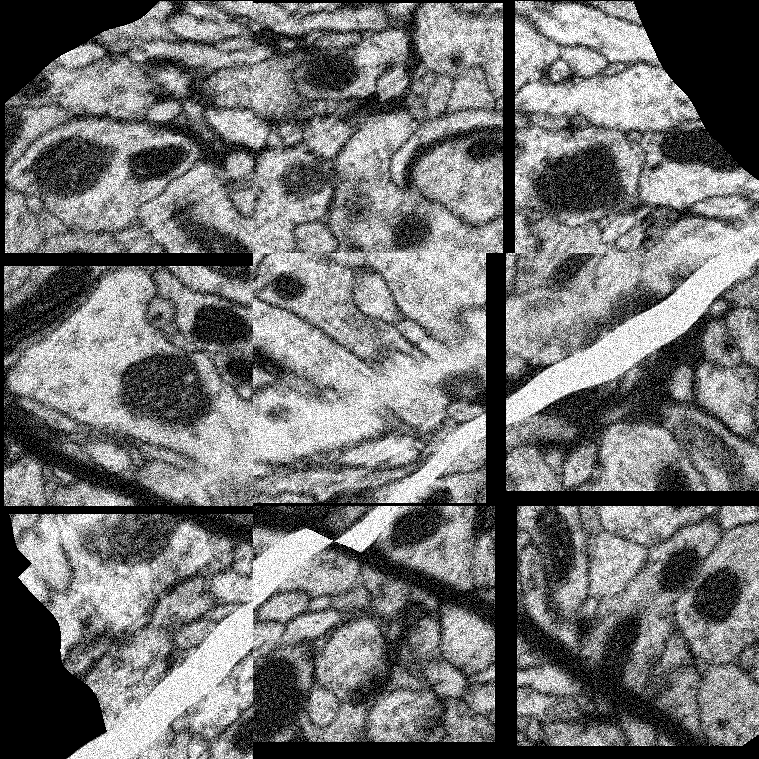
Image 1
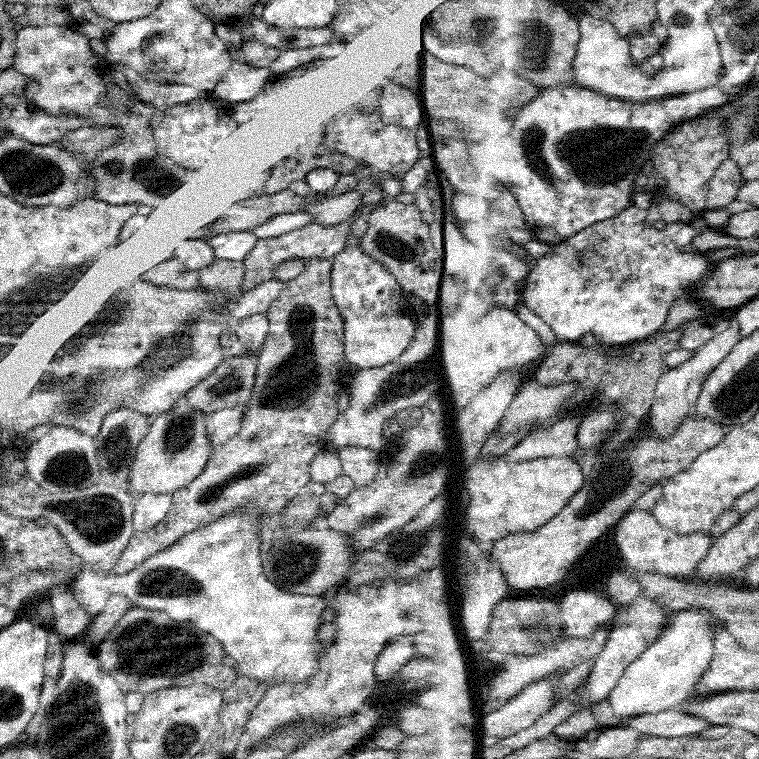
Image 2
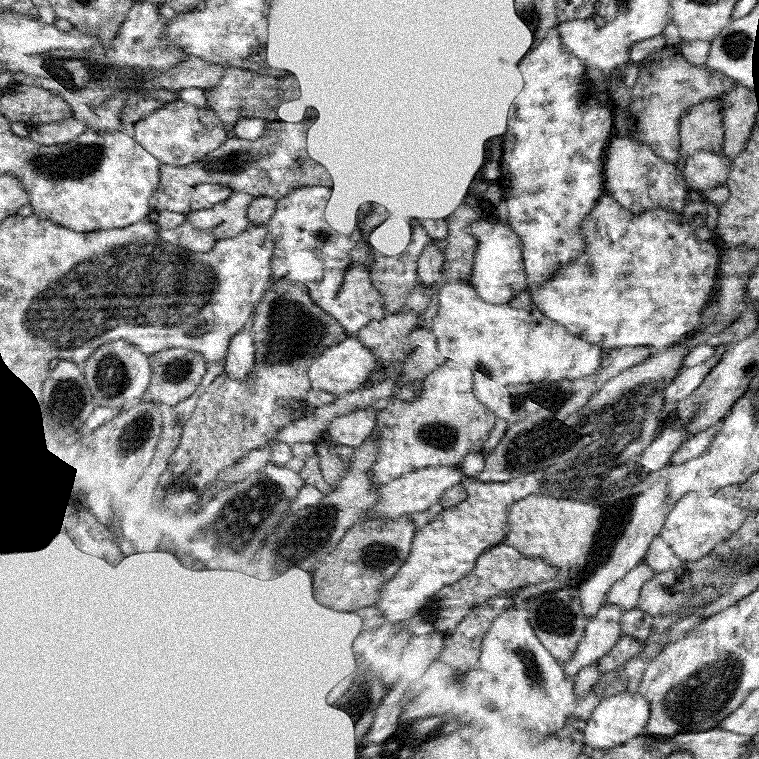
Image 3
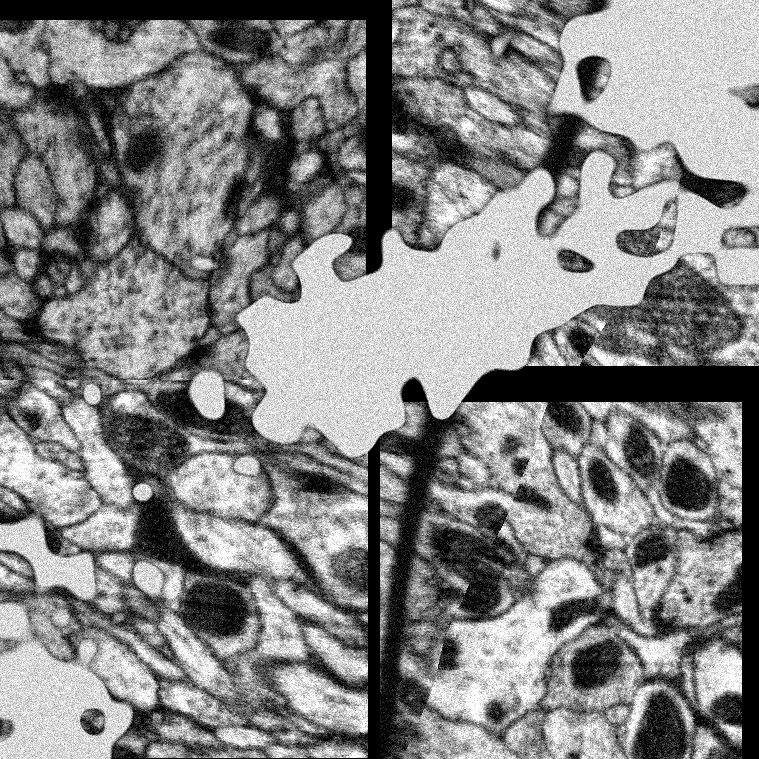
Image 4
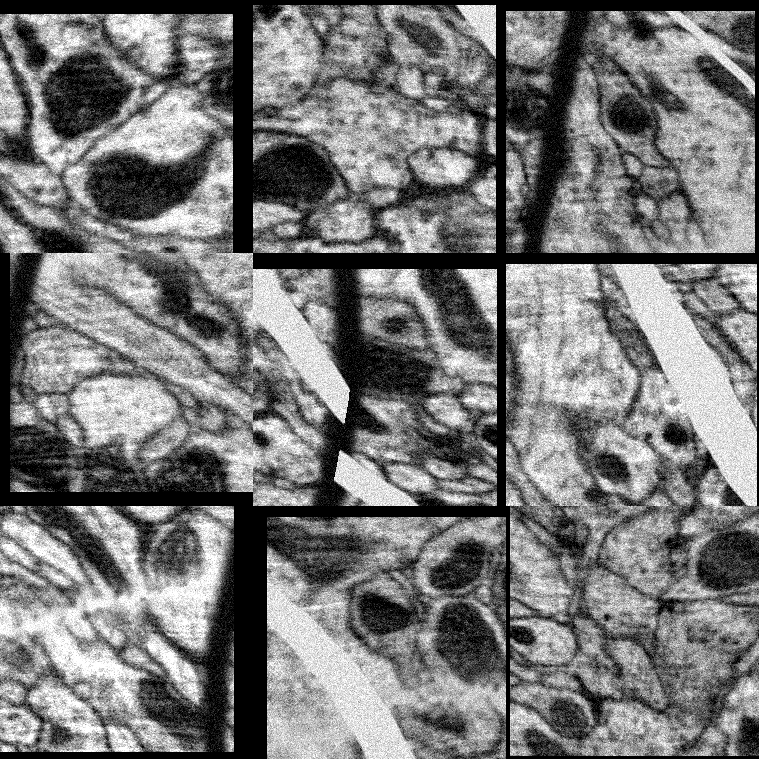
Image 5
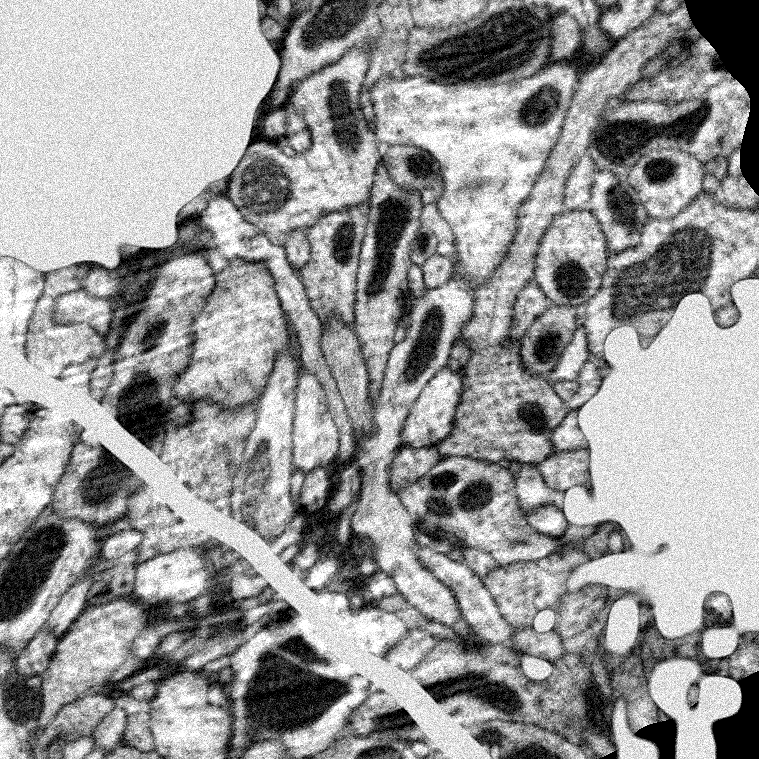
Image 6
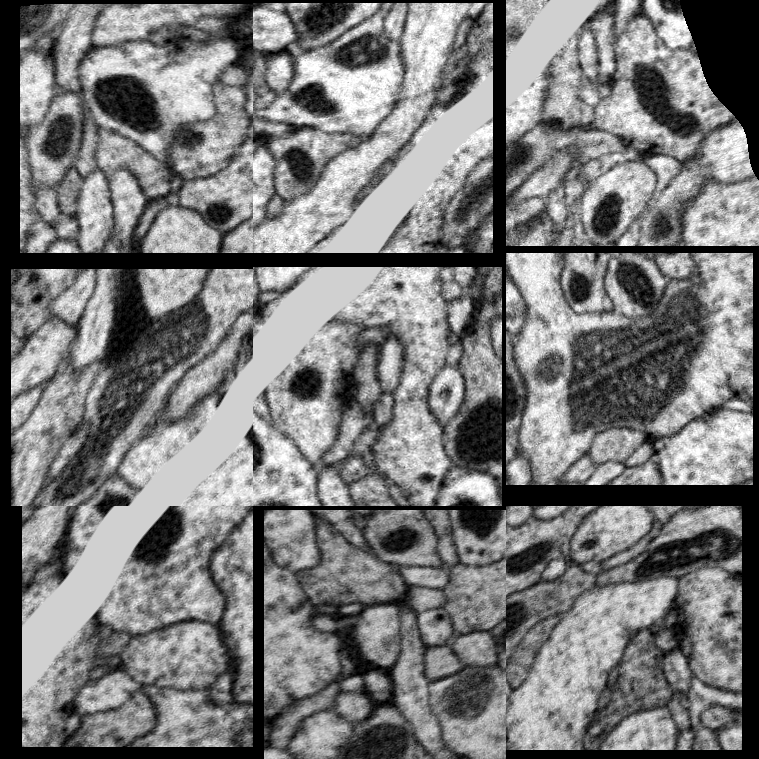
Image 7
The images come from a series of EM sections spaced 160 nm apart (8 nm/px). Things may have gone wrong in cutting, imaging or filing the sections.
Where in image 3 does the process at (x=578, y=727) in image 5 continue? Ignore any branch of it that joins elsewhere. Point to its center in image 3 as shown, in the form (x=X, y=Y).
(x=186, y=236)

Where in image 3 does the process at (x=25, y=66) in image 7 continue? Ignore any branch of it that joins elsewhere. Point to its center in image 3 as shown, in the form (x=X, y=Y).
(x=614, y=722)

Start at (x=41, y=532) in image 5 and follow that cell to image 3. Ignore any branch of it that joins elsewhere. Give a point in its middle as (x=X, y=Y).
(x=602, y=632)

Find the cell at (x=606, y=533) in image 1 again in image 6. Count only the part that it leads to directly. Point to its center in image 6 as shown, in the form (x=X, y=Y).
(x=414, y=646)

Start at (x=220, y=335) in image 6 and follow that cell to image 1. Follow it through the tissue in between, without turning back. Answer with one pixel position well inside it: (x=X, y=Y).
(x=437, y=269)

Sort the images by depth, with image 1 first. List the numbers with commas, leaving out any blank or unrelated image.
1, 6, 2, 4, 3, 7, 5

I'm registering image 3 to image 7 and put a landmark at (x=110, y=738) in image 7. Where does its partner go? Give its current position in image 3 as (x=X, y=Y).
(x=713, y=118)

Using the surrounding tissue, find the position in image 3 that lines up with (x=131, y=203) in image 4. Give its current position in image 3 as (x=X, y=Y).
(x=604, y=159)

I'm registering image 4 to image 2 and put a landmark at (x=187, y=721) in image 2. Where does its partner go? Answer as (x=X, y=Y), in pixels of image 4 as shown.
(x=570, y=740)

